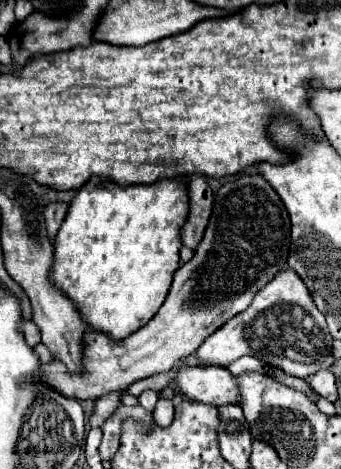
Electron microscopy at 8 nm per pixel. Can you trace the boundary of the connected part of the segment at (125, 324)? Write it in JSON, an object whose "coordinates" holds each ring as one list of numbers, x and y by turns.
{"coordinates":[[93,176,71,200,67,218,57,232,51,280,75,302,79,314,83,314,91,328,105,332,113,340,127,338,155,316,171,288,173,274,179,268,181,228,187,220,187,212,187,178,167,178,155,184,121,188,111,180]]}

